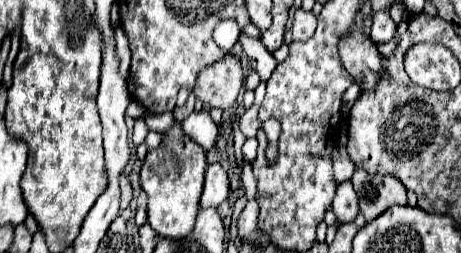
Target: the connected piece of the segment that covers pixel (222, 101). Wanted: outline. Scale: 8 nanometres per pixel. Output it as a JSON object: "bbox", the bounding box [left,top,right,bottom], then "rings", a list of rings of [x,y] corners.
{"bbox":[194,51,244,109],"rings":[[[228,51],[224,59],[200,71],[194,95],[204,103],[208,103],[210,107],[230,109],[236,103],[242,83],[244,83],[242,61]]]}

